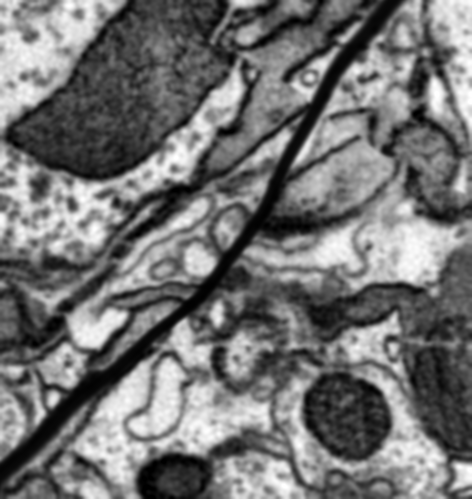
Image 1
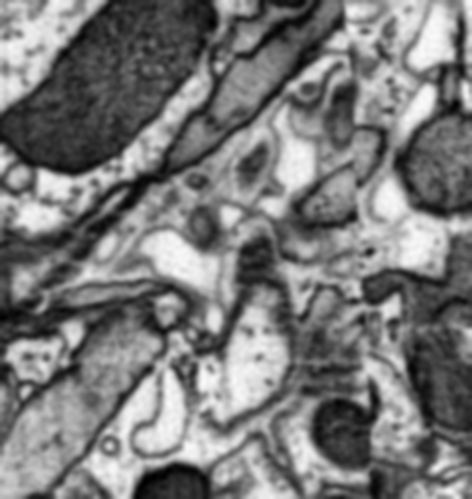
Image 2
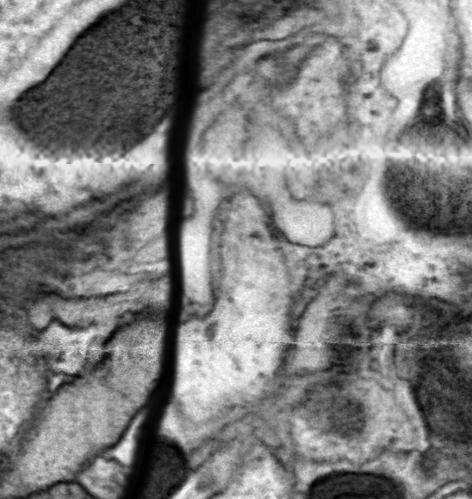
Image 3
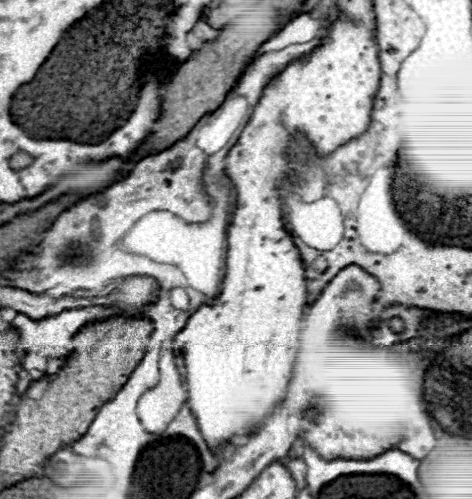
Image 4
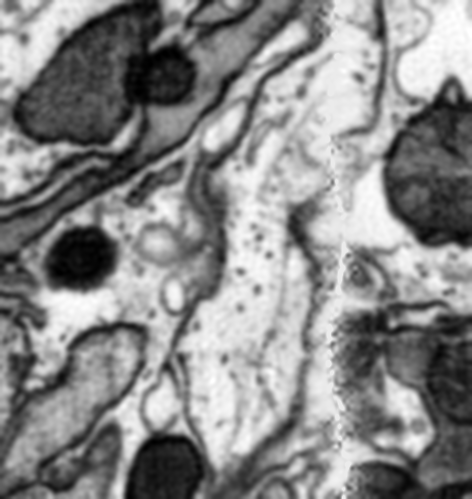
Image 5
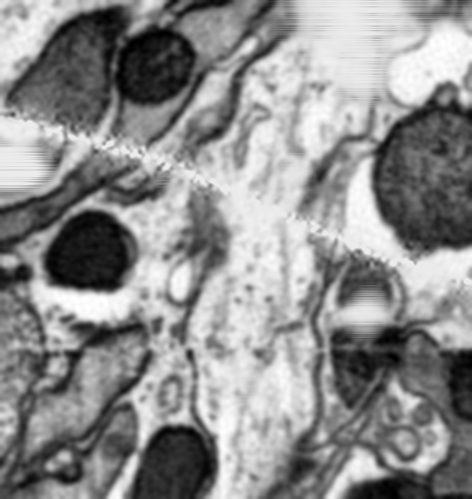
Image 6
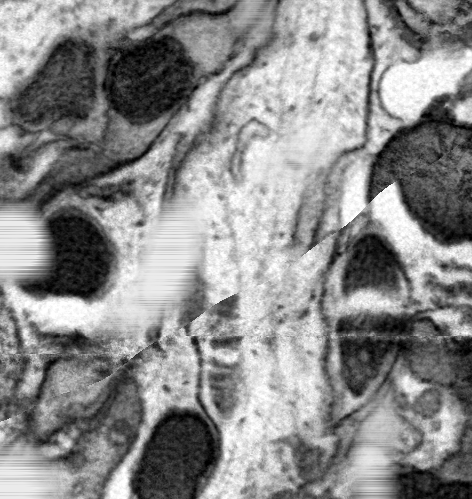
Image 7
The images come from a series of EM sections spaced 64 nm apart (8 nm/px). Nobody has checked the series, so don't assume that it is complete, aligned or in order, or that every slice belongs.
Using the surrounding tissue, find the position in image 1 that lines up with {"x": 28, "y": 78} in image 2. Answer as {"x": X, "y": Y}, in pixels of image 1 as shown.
{"x": 49, "y": 78}

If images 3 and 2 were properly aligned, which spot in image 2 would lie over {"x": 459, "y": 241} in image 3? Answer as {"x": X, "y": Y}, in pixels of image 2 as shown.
{"x": 461, "y": 226}

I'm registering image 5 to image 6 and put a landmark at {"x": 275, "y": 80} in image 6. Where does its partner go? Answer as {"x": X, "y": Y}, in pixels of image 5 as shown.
{"x": 286, "y": 92}

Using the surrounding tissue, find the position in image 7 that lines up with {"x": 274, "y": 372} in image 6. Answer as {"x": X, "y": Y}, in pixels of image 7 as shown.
{"x": 279, "y": 359}

